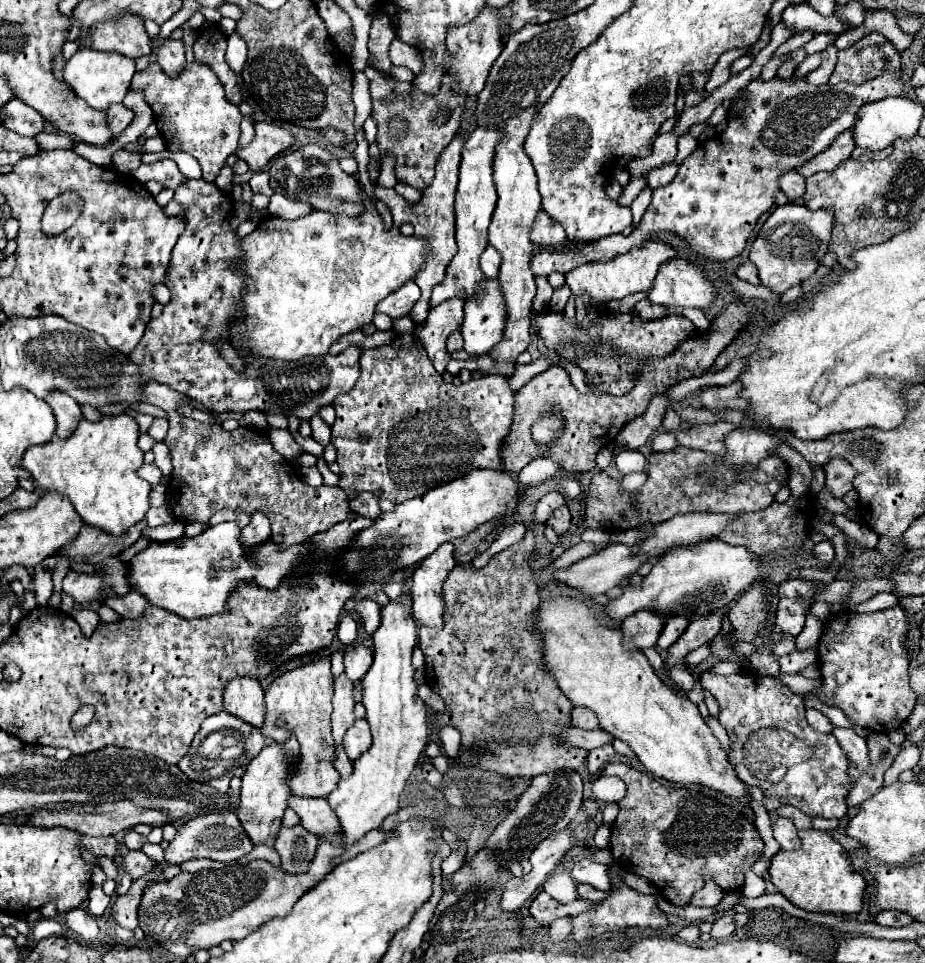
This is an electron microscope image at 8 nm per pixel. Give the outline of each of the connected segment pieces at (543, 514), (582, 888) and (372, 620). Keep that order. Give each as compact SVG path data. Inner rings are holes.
M552 491L552 493L544 495L544 497L538 501L538 505L536 505L536 519L546 521L546 519L552 515L552 511L558 509L558 507L562 507L564 503L566 503L566 499L564 499L564 495L558 493L558 491Z
M576 884L576 893L578 893L578 897L582 899L582 901L592 901L592 899L602 899L602 897L606 897L608 893L600 893L600 891L596 891L596 889L590 889L590 885L588 884Z
M362 599L354 605L356 613L360 615L362 623L364 623L364 629L368 635L372 635L376 631L376 627L380 625L380 605L376 601L370 601L370 599Z

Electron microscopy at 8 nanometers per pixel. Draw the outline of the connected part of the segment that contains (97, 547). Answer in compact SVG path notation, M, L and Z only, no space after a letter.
M146 521L132 525L124 533L124 537L114 537L100 529L92 529L88 525L82 527L80 535L62 551L74 563L100 563L106 557L116 557L120 551L132 547L146 527Z

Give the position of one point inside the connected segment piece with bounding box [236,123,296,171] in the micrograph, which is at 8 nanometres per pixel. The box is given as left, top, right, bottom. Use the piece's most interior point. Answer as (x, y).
(270, 139)

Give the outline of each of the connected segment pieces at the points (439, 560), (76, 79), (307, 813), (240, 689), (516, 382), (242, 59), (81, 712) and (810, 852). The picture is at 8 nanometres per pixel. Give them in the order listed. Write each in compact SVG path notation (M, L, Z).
M452 543L440 545L412 573L412 615L420 625L430 629L442 629L444 625L446 603L442 599L442 585L456 565L452 549Z
M78 49L64 65L64 81L74 89L78 97L82 97L90 107L106 111L114 103L122 103L126 97L132 77L134 77L134 61L120 53L106 53L94 49Z
M288 797L288 807L292 807L300 819L302 825L314 833L324 835L328 843L334 847L340 847L342 835L340 835L340 823L336 813L330 809L326 799L308 799L308 797Z
M252 677L232 679L224 689L224 711L252 727L262 727L266 709L260 683Z
M538 359L538 361L532 361L532 363L528 363L528 365L516 365L516 369L514 369L514 373L508 377L508 385L510 385L510 389L512 391L518 391L518 389L522 389L534 375L538 375L540 371L546 371L550 367L550 361L546 361L546 359Z
M232 33L230 37L228 37L228 51L226 51L226 61L228 61L228 65L236 71L236 73L240 73L242 71L242 67L244 67L244 63L246 63L246 43L242 41L242 37L238 35L238 33Z
M84 707L84 709L78 709L76 711L76 715L72 717L72 727L84 727L84 725L88 725L88 721L92 721L92 709L88 709L88 707Z
M800 831L802 847L794 851L778 851L770 865L770 881L796 907L812 913L854 915L862 909L866 881L852 869L846 849L826 831Z

